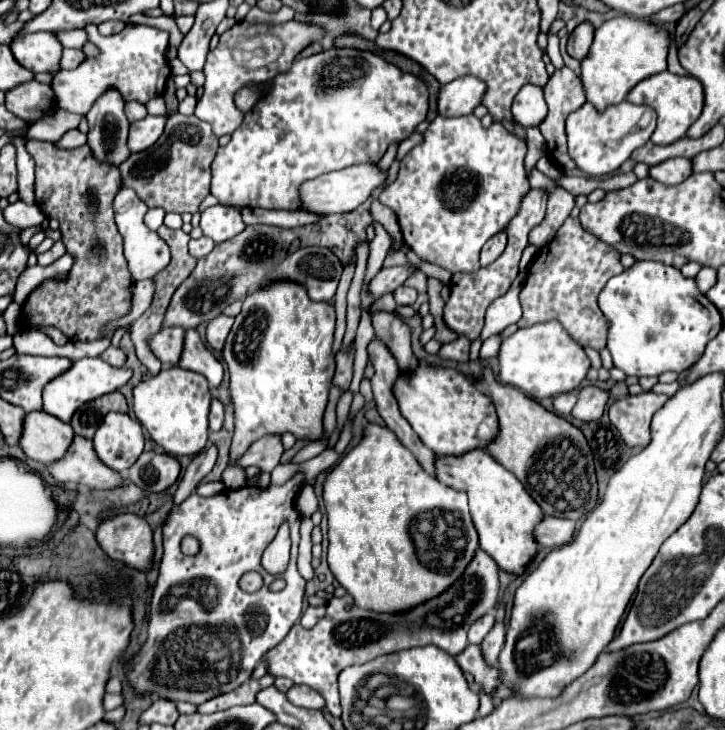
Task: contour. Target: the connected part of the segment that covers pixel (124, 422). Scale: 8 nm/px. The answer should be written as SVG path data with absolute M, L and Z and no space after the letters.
M110 412L94 434L98 458L112 470L128 470L144 450L142 426L130 414Z

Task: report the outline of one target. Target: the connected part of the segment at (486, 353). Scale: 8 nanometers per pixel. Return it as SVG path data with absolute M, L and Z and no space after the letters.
M490 336L488 340L484 340L478 358L484 362L484 360L490 360L492 356L496 356L496 352L498 352L498 348L500 348L500 342L502 342L500 336Z

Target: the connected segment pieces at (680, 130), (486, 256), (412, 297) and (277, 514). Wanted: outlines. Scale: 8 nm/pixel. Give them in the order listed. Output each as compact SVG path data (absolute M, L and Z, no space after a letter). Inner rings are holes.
M666 70L666 72L650 76L650 78L644 78L640 84L636 84L628 92L626 100L632 104L652 106L658 114L658 124L656 124L656 130L650 140L654 144L672 144L672 142L680 140L686 134L686 130L690 128L690 124L694 124L698 120L698 116L702 112L704 92L702 92L702 84L694 76L676 76Z
M498 232L496 236L492 236L492 238L484 244L484 248L482 248L482 252L480 252L480 264L482 264L482 266L492 264L492 262L504 252L506 242L508 242L506 232Z
M400 286L400 294L394 294L394 300L402 306L402 304L414 304L416 302L418 292L410 286Z
M298 474L282 486L272 488L258 488L258 486L244 486L238 490L224 490L212 498L198 496L196 492L190 494L182 504L176 504L168 520L162 526L162 540L164 540L164 554L158 564L158 578L152 588L152 602L150 602L150 622L148 622L148 638L144 646L124 664L124 674L134 688L136 696L158 694L164 700L172 702L190 702L190 704L204 704L212 696L232 692L240 684L244 684L256 664L260 662L262 654L274 648L282 638L290 632L296 620L302 614L302 602L306 594L306 580L296 570L296 556L298 556L298 528L300 528L300 514L294 508L294 500L304 484L304 476ZM282 522L290 524L290 538L292 538L292 558L288 570L280 576L268 574L262 564L262 552L274 540ZM186 536L194 536L200 540L200 554L188 556L182 554L182 540ZM256 570L264 578L264 586L256 594L242 592L238 580L244 572ZM282 578L286 582L284 590L272 592L270 584Z

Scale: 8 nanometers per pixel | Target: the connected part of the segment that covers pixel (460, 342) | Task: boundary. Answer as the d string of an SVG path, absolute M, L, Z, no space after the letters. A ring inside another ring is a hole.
M458 336L458 340L444 344L436 356L442 360L454 360L454 362L466 362L468 360L468 350L470 350L470 340L464 336Z

